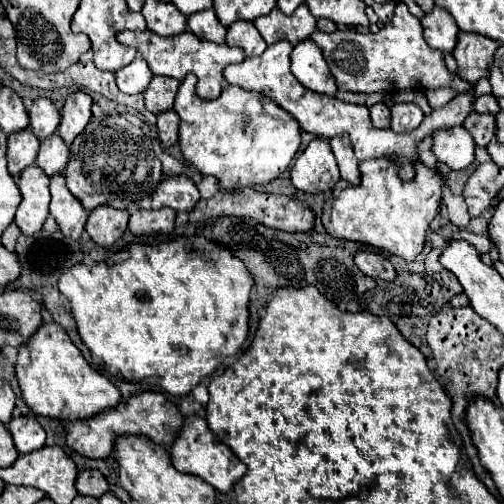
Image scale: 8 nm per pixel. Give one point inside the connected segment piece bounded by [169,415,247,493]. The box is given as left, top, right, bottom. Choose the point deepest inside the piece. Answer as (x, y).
(197, 451)

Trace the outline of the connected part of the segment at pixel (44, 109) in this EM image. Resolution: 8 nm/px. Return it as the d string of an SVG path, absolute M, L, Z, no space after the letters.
M39 97L33 101L29 117L31 117L33 135L39 141L45 141L47 137L51 137L59 127L59 111L47 97Z

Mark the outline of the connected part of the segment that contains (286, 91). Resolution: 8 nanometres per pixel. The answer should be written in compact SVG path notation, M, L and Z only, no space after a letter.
M275 43L269 45L265 49L263 55L259 57L247 57L237 65L227 65L223 71L223 77L229 85L237 85L243 87L245 91L257 91L261 95L267 95L269 99L273 99L275 103L279 103L285 111L289 111L301 125L303 131L313 133L317 137L323 139L331 139L333 135L337 135L339 131L347 133L355 151L355 157L359 161L365 159L393 159L399 165L399 179L411 181L415 177L415 163L419 161L417 155L417 145L427 137L433 135L437 129L449 129L455 125L461 125L463 119L473 111L473 91L469 93L461 93L455 99L451 99L445 107L433 109L429 115L423 117L421 125L409 133L395 133L393 129L375 129L369 117L369 109L365 105L353 105L353 103L345 103L339 101L337 97L327 97L327 95L317 95L317 93L309 93L291 73L291 51L293 45L291 43Z

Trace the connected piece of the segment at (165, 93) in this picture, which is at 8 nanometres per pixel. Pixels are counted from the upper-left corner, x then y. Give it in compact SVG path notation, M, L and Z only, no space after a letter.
M153 77L149 87L143 93L145 107L153 115L159 115L159 111L173 109L177 87L179 87L179 81L173 77Z

